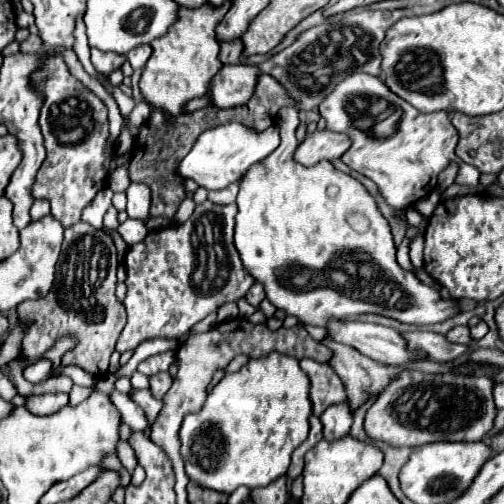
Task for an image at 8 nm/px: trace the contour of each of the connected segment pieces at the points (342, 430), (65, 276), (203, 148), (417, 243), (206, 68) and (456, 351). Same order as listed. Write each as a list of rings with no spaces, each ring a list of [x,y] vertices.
[[[337,403],[325,409],[321,415],[323,423],[323,437],[327,441],[339,441],[343,435],[349,435],[349,429],[353,425],[353,411],[347,403]]]
[[[83,221],[65,229],[61,257],[57,261],[55,281],[47,297],[23,301],[17,315],[25,321],[21,355],[25,359],[43,357],[61,337],[73,335],[77,345],[63,355],[63,365],[79,365],[85,371],[103,377],[109,367],[109,357],[115,351],[119,333],[125,327],[125,307],[115,299],[117,251],[113,239],[103,231]]]
[[[225,123],[207,129],[199,135],[193,149],[181,161],[179,173],[185,179],[197,181],[205,189],[225,189],[227,185],[241,181],[251,165],[265,161],[269,153],[275,151],[277,147],[279,147],[279,133],[275,125],[271,125],[271,129],[265,131],[255,131],[255,129],[247,129],[241,123]]]
[[[417,233],[411,243],[409,243],[409,257],[411,257],[411,263],[415,267],[421,267],[423,265],[423,233]]]
[[[209,3],[197,9],[181,7],[177,23],[167,31],[167,35],[151,43],[153,55],[143,67],[139,81],[141,95],[151,105],[151,109],[163,109],[163,113],[167,113],[169,117],[179,117],[185,113],[185,107],[191,99],[209,93],[211,79],[223,67],[223,63],[217,59],[219,43],[215,39],[215,27],[225,17],[227,9],[227,3],[221,7],[211,7]]]
[[[431,331],[403,333],[403,337],[407,339],[409,349],[423,349],[431,361],[453,361],[467,351],[467,345],[451,343],[445,339],[445,335]]]

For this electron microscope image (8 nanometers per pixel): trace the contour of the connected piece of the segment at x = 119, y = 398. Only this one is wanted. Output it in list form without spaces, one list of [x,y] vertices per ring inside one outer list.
[[[117,389],[111,391],[111,401],[115,403],[115,407],[119,409],[119,413],[123,415],[123,421],[133,429],[133,431],[145,431],[149,429],[149,421],[147,417],[143,417],[143,411],[139,409],[139,405],[135,405],[129,395],[119,393]]]

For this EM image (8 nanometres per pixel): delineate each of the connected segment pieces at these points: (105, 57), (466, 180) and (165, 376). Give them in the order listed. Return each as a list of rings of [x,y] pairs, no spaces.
[[[91,49],[91,63],[95,65],[97,71],[109,75],[111,71],[119,69],[123,65],[125,57],[123,55],[115,55],[115,53],[107,53],[107,51],[99,51],[99,49]]]
[[[461,163],[461,169],[459,169],[459,173],[457,173],[455,183],[457,183],[457,185],[467,185],[467,187],[477,187],[477,185],[479,185],[479,177],[481,177],[481,173],[479,173],[473,165]]]
[[[169,371],[167,373],[157,373],[157,375],[151,377],[151,393],[157,399],[163,399],[163,395],[169,391],[171,383],[173,383],[173,377],[171,377]]]

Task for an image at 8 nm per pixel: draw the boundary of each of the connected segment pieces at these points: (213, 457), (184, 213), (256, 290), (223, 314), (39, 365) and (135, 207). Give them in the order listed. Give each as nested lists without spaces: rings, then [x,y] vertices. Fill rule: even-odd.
[[[269,353],[267,357],[251,359],[245,367],[235,373],[227,373],[209,393],[199,413],[189,413],[183,419],[179,439],[181,457],[189,479],[207,489],[233,493],[245,485],[249,489],[265,487],[273,479],[287,473],[291,465],[291,453],[307,439],[309,433],[309,377],[303,373],[295,357],[283,357],[281,353]]]
[[[187,197],[187,199],[179,205],[179,211],[177,211],[177,215],[175,215],[173,221],[183,223],[183,221],[193,213],[193,209],[195,209],[195,201],[193,201],[193,197]]]
[[[255,283],[255,285],[249,289],[249,293],[245,295],[245,299],[247,299],[247,303],[251,303],[253,307],[259,307],[259,303],[265,299],[263,285],[261,285],[261,283]]]
[[[227,303],[227,305],[221,305],[219,311],[217,311],[217,319],[223,323],[223,321],[231,321],[239,317],[239,307],[237,303]]]
[[[39,359],[39,361],[35,361],[33,365],[25,367],[23,375],[25,375],[27,381],[31,381],[31,383],[39,383],[39,381],[47,379],[47,375],[49,375],[47,371],[51,371],[51,363],[49,363],[47,359]]]
[[[131,183],[127,189],[127,215],[135,219],[149,219],[151,189],[145,183]]]

